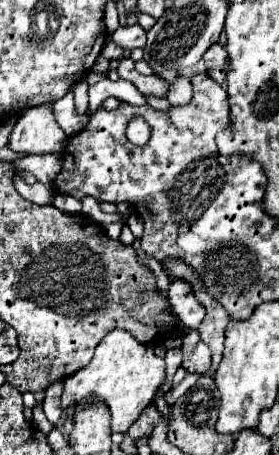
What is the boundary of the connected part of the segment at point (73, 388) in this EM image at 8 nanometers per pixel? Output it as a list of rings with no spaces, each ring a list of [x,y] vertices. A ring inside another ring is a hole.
[[[111,330],[103,338],[103,342],[95,348],[93,360],[65,380],[65,392],[61,404],[63,410],[69,410],[71,406],[77,408],[83,404],[85,398],[95,394],[111,410],[113,432],[127,432],[129,426],[141,416],[141,412],[153,402],[163,382],[165,382],[165,360],[155,354],[153,346],[137,342],[135,336],[127,330]]]

